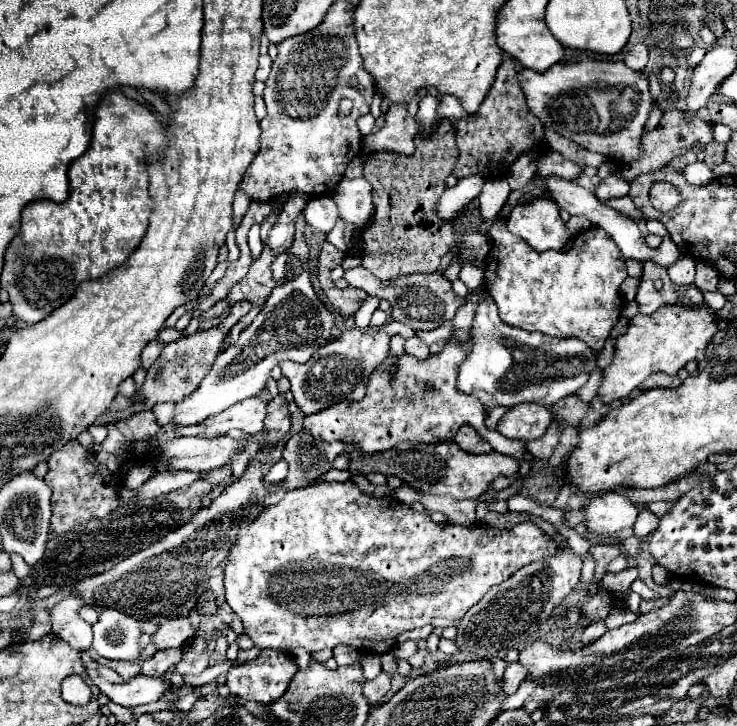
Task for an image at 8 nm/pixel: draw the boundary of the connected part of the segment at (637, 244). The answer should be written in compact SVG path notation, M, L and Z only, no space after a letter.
M552 176L552 178L546 180L546 186L548 186L548 192L552 194L554 202L556 202L560 208L568 210L572 216L574 216L574 214L576 214L576 216L584 214L594 226L606 230L606 232L610 234L610 238L618 244L618 248L620 248L620 252L624 254L624 258L636 258L636 260L640 260L640 262L654 260L654 262L658 262L660 266L666 266L666 268L668 268L670 264L674 264L678 258L682 258L680 248L678 248L678 246L672 242L672 238L668 238L668 236L664 236L662 246L660 246L658 250L648 248L646 242L644 242L644 236L642 236L642 232L640 232L640 228L636 226L634 220L630 220L628 216L624 216L624 214L618 212L618 210L612 210L612 208L606 206L604 202L600 202L590 190L578 186L576 182L572 182L572 180L562 180L562 178L554 178L554 176Z

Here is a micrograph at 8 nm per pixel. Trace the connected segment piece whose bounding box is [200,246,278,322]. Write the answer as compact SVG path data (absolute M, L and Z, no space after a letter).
M266 246L262 256L252 262L248 274L230 290L228 298L216 302L208 312L202 312L200 322L218 318L222 314L222 310L226 308L226 304L234 304L240 300L248 300L250 304L264 308L268 294L278 286L278 282L274 280L274 274L272 274L272 262L274 262L274 252Z

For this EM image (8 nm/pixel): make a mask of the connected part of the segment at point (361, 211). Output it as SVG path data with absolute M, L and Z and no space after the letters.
M342 178L340 186L336 186L334 194L338 216L344 222L352 222L358 226L358 230L364 230L370 226L374 204L372 204L372 186L364 178Z

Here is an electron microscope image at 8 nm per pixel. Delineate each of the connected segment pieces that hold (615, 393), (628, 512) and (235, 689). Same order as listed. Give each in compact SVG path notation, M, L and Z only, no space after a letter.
M662 306L650 316L636 314L628 330L616 338L614 360L602 372L602 382L598 386L598 398L604 404L616 400L626 400L640 382L644 382L652 372L664 372L676 376L686 362L694 360L718 332L718 320L708 310L708 306L686 308L686 306Z
M604 492L584 502L584 524L594 534L614 534L632 528L638 508L620 492Z
M262 650L262 654L258 658L246 662L242 666L230 668L226 686L230 688L232 696L238 696L242 700L254 700L254 702L262 702L262 704L272 704L288 690L288 682L292 680L296 670L298 670L298 666L296 666L294 658L288 652Z

